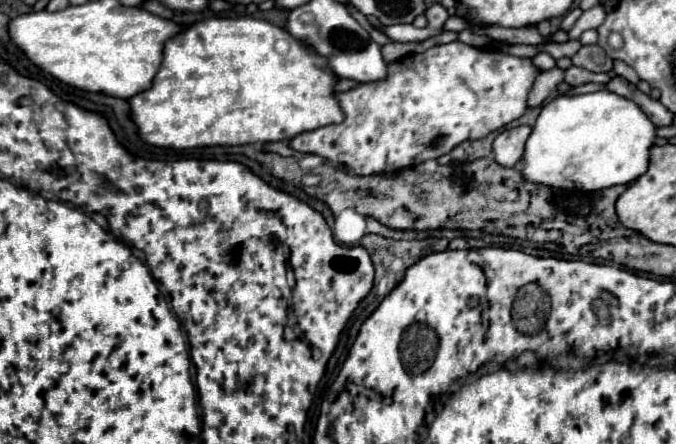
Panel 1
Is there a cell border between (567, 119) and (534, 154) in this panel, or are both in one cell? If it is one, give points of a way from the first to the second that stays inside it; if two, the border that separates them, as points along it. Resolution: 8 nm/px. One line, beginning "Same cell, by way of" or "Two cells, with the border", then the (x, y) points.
Same cell, by way of (550, 135)

